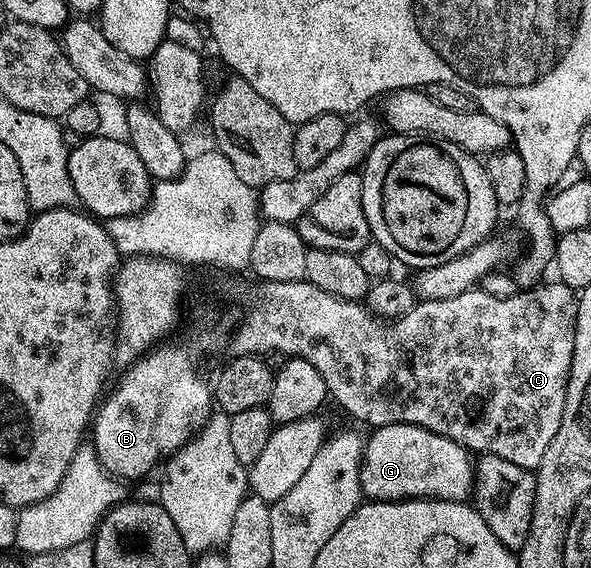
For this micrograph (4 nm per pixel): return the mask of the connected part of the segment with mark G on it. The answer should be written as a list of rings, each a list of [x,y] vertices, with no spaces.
[[[406,423],[379,427],[371,434],[366,440],[360,469],[361,491],[366,498],[378,502],[437,498],[463,503],[472,496],[475,463],[470,452],[458,442]]]

